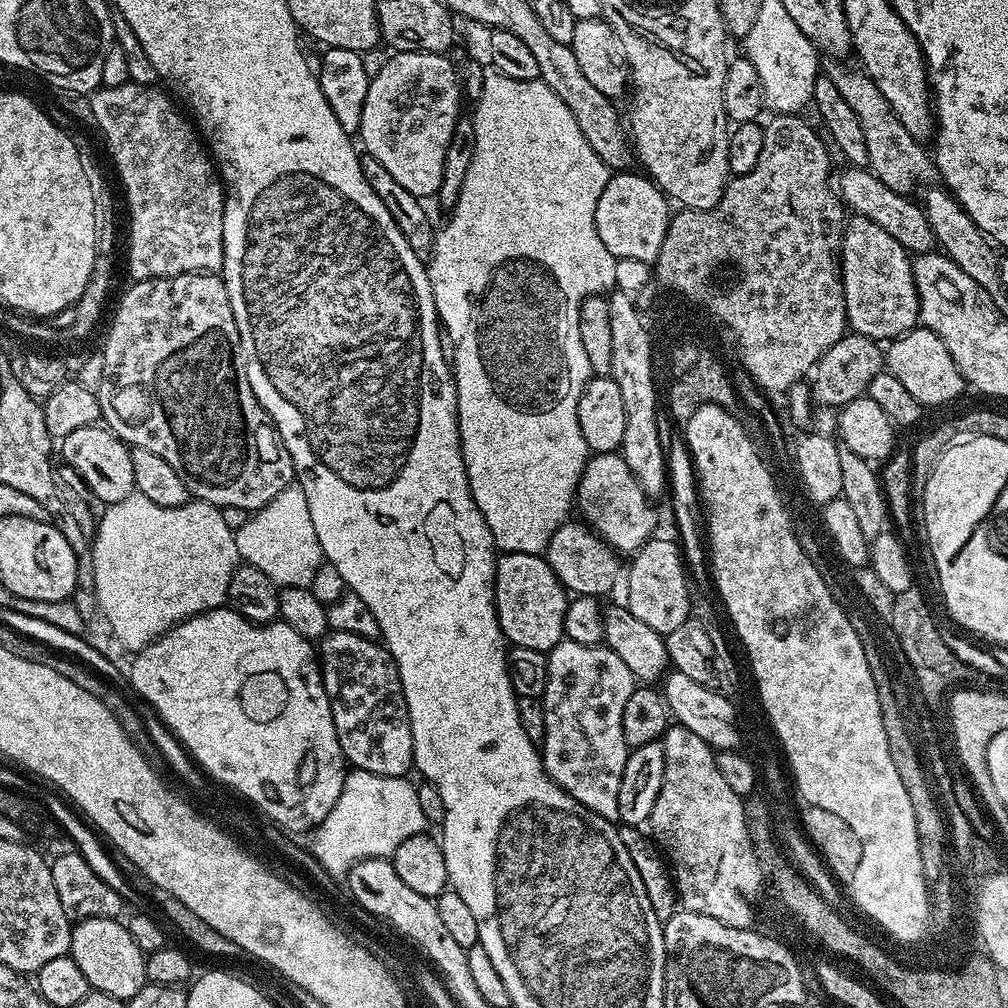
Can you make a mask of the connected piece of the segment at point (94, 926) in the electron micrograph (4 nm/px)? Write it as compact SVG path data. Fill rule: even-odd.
M86 918L75 921L72 930L70 955L86 974L89 989L105 992L114 998L127 1001L144 988L144 961L146 953L130 938L127 927L119 919Z

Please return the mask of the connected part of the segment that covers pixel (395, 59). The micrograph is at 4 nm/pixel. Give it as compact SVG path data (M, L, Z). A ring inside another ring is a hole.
M398 52L389 55L389 60L381 66L380 69L375 69L374 75L369 79L368 89L366 90L366 106L362 106L362 126L358 133L359 143L364 143L363 151L367 155L378 158L378 162L382 162L382 166L386 166L386 170L390 170L390 175L393 176L396 181L406 186L406 190L410 190L410 194L421 198L435 197L439 190L439 184L442 182L443 162L446 159L446 150L450 146L451 135L454 134L455 124L457 120L462 116L460 111L460 96L462 97L462 80L458 75L458 68L451 64L447 59L447 55L438 52Z

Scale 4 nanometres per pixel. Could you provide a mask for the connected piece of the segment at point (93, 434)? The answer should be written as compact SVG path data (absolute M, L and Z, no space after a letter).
M95 423L82 430L74 430L74 434L66 434L66 438L59 441L58 452L64 455L63 463L74 468L84 480L89 493L97 501L101 500L101 505L117 504L133 495L136 483L132 451L129 445L112 433L111 428Z

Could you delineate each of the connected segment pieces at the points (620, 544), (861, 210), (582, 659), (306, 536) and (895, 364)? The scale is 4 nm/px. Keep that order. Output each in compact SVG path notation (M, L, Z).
M601 452L589 459L580 476L574 504L584 515L583 523L617 553L635 554L647 540L653 539L655 532L652 531L656 528L653 501L642 490L638 478L630 472L630 466L626 466L624 457L615 452Z
M848 166L845 169L840 176L840 184L838 180L838 195L855 215L865 216L870 222L878 222L878 226L882 226L882 230L886 230L890 238L898 238L900 245L907 248L909 253L923 254L937 247L934 230L927 221L923 207L917 201L915 204L908 200L912 198L905 193L895 192L884 185L868 168Z
M565 638L547 653L547 658L548 677L542 697L546 714L546 734L542 745L546 774L591 812L613 822L619 821L618 790L622 787L622 770L626 770L630 751L626 738L622 738L622 710L626 710L630 694L634 694L638 687L636 676L630 674L630 666L626 666L614 650L598 644L582 646L582 642Z
M299 482L287 484L279 494L266 506L256 509L247 517L248 520L241 528L235 529L236 545L241 561L266 574L273 584L280 588L306 588L309 587L311 580L320 564L325 562L324 551L318 542L318 534L314 534L314 518L310 518L310 502L306 502L306 494L302 490Z
M923 326L912 328L887 345L886 370L894 374L894 378L898 378L914 398L918 398L921 406L948 404L958 399L966 389L964 375L958 370L954 358L950 358L946 342Z

